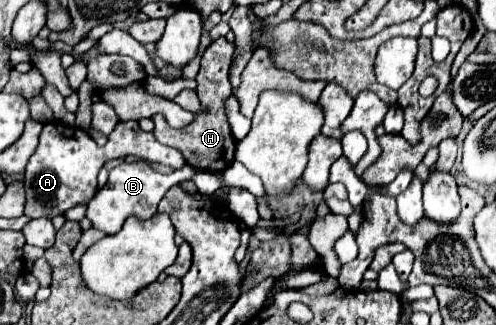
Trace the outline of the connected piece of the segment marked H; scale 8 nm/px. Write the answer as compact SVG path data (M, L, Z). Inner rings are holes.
M220 37L217 41L213 41L203 57L201 57L201 69L197 75L197 89L199 89L199 101L203 105L203 111L195 113L195 121L191 121L187 127L183 129L173 129L167 125L163 115L155 115L155 129L153 135L159 143L169 145L169 147L177 147L181 149L185 161L201 171L223 171L233 163L233 155L235 155L235 137L231 133L229 121L227 121L227 111L225 111L225 101L231 97L231 83L229 83L229 65L231 65L233 55L235 52L235 45L233 42L227 41L225 37Z

